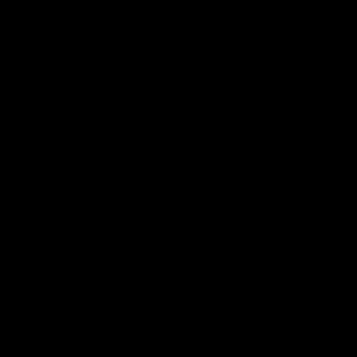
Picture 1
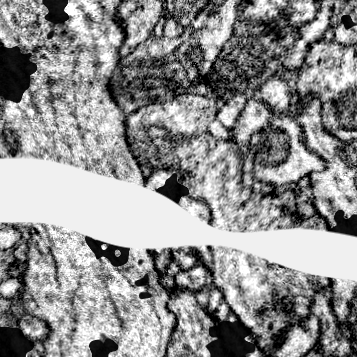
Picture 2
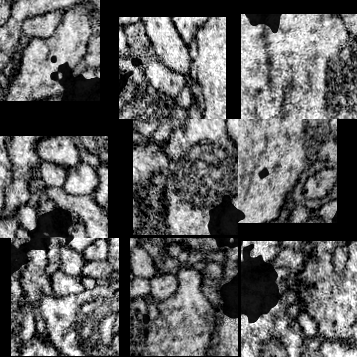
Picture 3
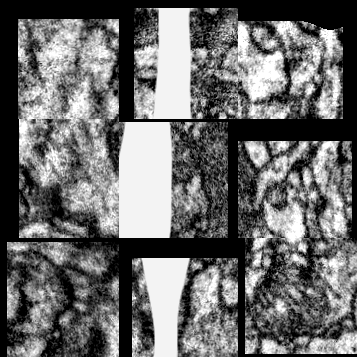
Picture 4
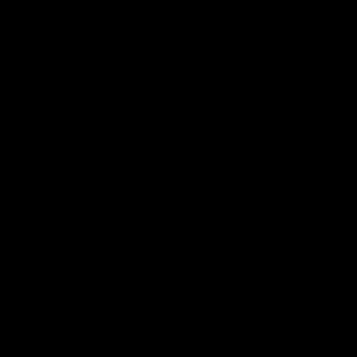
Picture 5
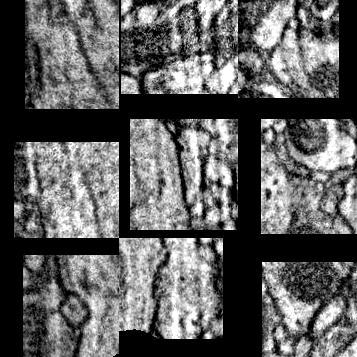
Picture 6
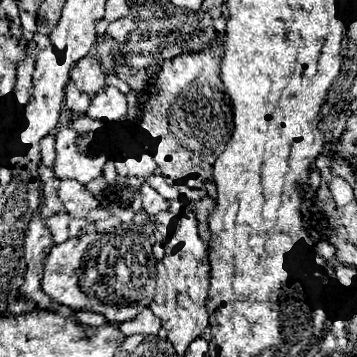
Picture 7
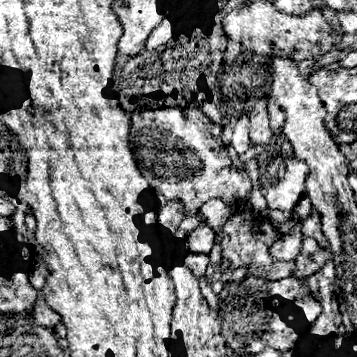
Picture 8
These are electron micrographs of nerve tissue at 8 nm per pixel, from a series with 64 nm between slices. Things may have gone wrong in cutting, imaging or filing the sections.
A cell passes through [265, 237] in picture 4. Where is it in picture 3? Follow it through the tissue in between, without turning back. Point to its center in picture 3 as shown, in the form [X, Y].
[98, 251]

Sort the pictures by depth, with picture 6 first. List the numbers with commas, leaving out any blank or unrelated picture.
6, 2, 8, 7, 3, 4

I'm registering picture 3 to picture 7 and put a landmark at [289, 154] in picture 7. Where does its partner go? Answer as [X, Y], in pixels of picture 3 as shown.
[267, 194]

